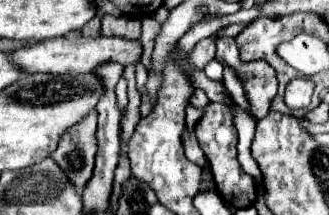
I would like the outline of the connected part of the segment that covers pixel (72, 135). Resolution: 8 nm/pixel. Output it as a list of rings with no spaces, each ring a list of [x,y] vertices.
[[[97,111],[85,115],[65,137],[61,137],[61,145],[51,153],[51,157],[59,163],[59,167],[67,173],[67,177],[81,189],[93,173],[95,153],[97,153]]]

